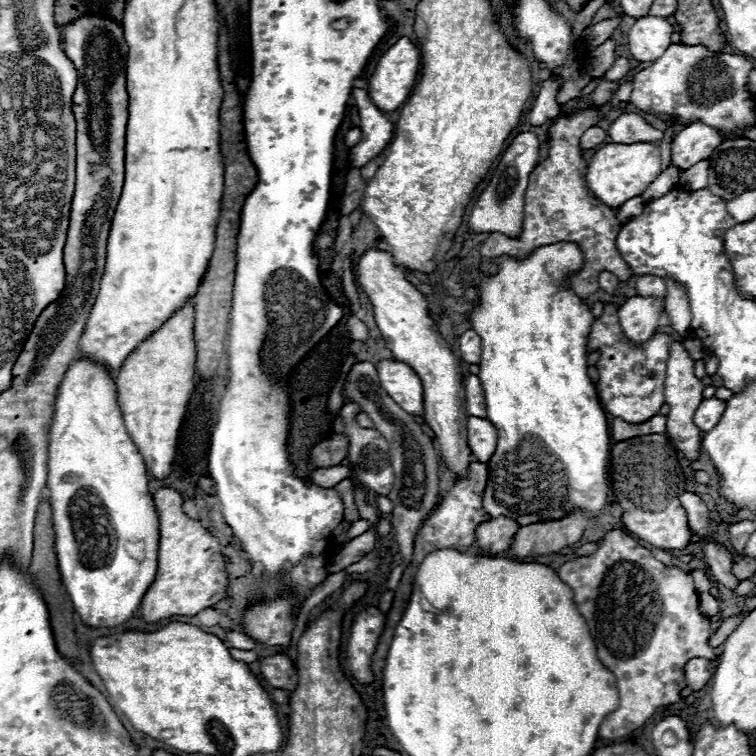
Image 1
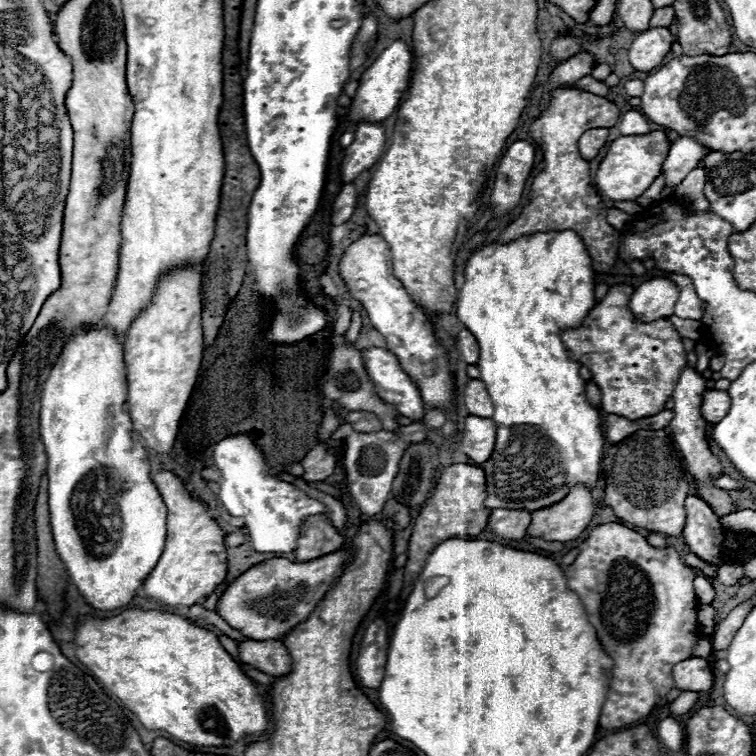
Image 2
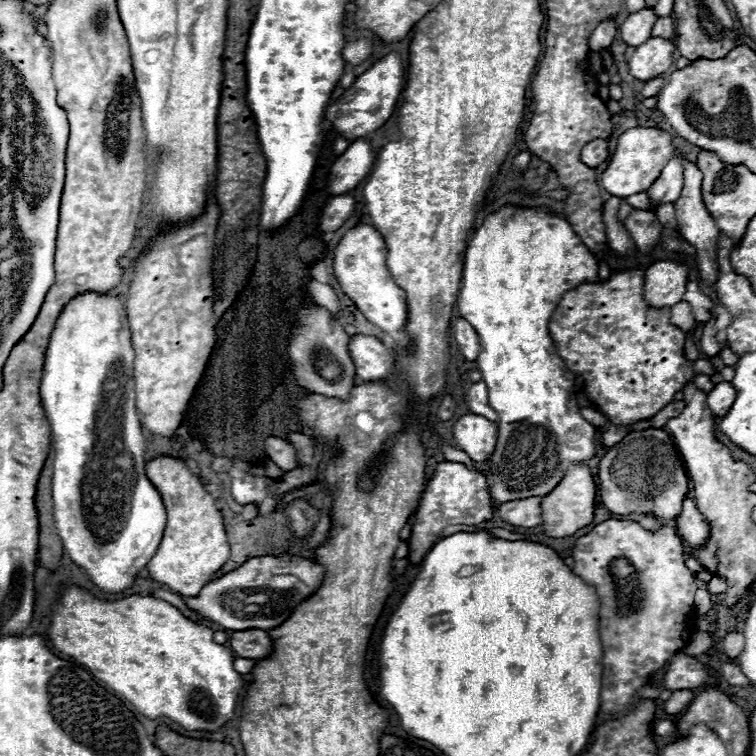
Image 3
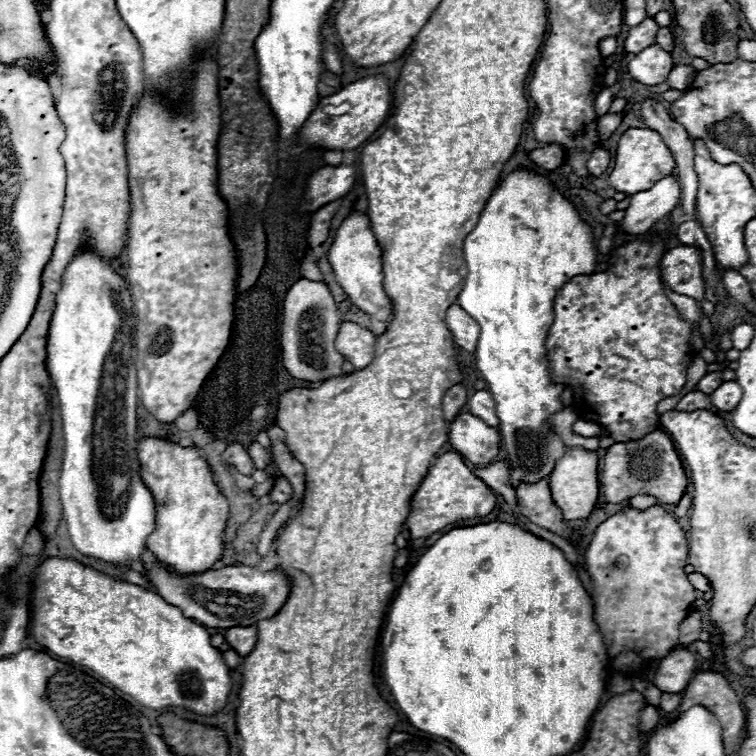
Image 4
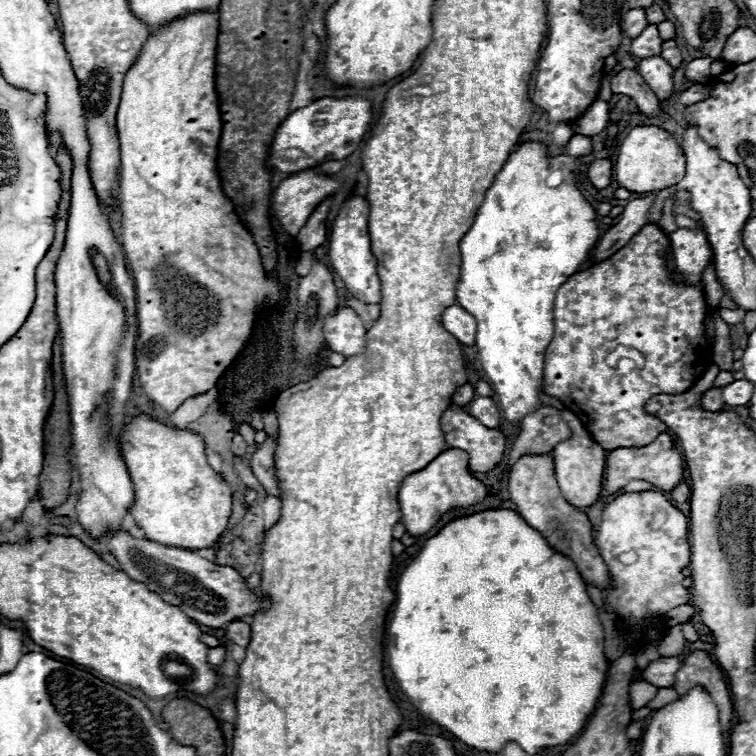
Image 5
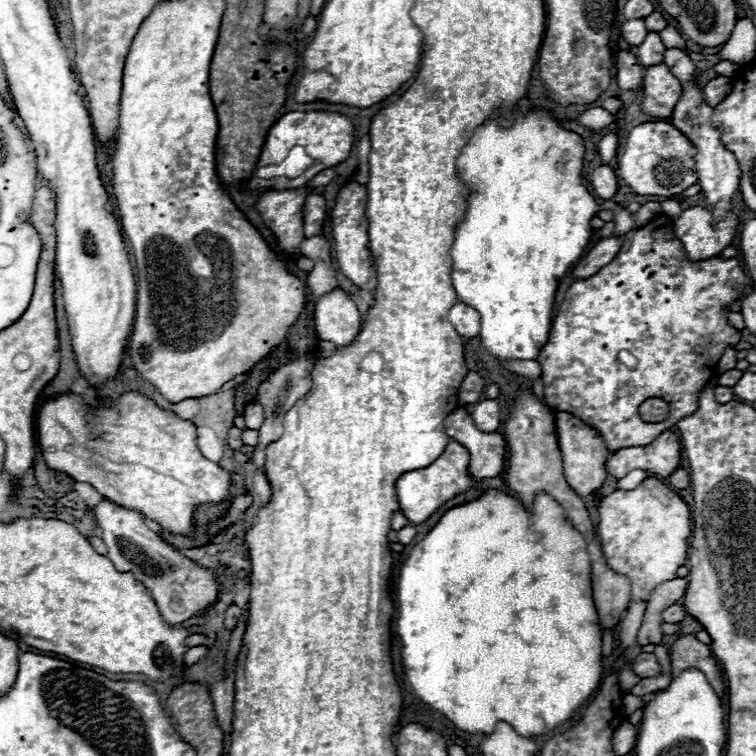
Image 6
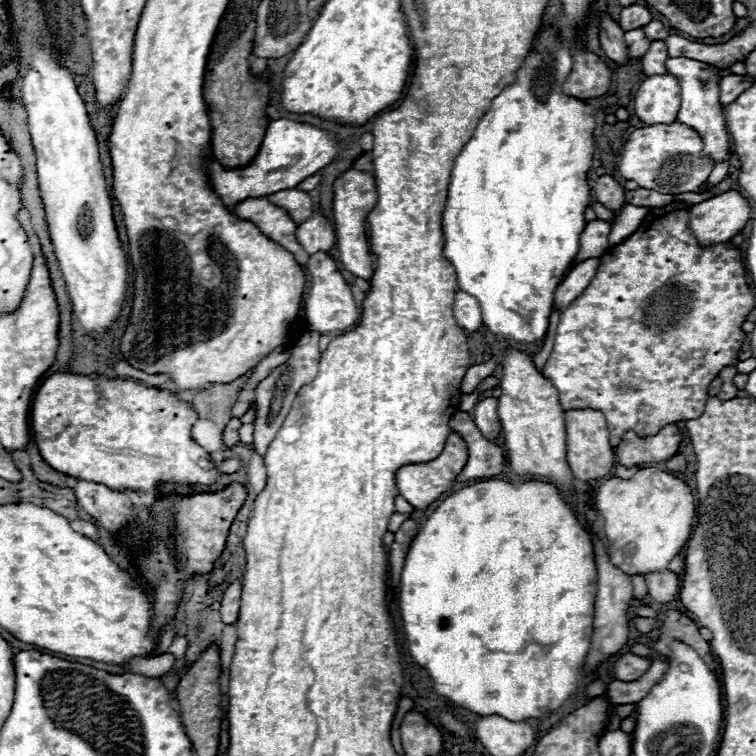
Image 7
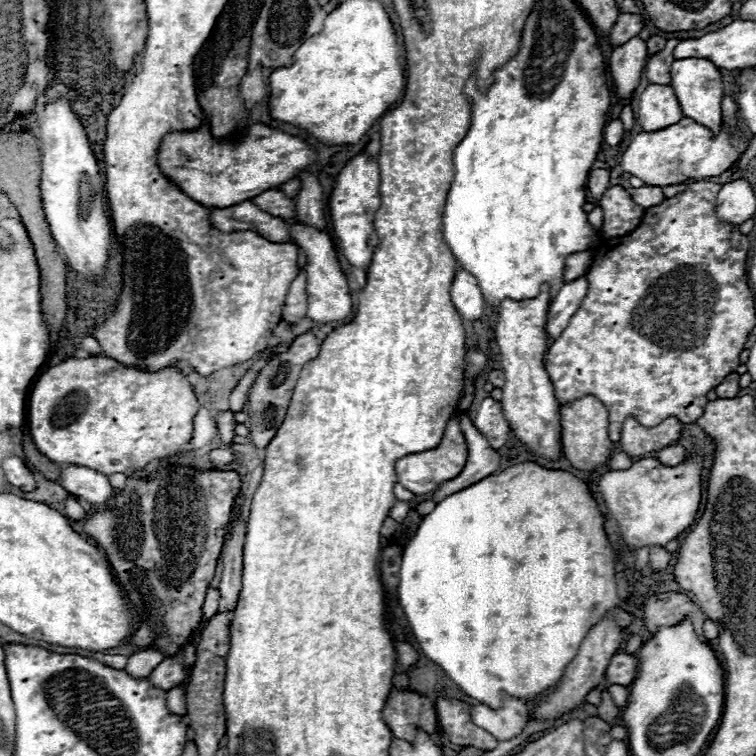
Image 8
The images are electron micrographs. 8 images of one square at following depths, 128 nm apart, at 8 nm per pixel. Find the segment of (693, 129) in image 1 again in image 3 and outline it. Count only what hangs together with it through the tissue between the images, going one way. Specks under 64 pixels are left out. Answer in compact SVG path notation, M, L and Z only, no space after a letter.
M674 156L664 166L660 178L646 192L656 202L674 202L680 196L682 184L684 184L684 158Z

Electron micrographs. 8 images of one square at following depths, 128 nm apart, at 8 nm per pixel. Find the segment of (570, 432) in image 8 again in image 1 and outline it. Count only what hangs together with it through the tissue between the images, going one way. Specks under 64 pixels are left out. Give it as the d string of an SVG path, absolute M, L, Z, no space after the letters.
M572 512L570 516L556 522L540 522L524 526L516 532L510 546L510 554L516 560L528 556L550 556L562 548L578 542L586 530L588 518L582 512Z

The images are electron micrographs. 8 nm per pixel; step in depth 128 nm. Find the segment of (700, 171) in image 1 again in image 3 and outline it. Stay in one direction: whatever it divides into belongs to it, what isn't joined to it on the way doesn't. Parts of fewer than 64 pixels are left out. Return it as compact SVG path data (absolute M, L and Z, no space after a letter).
M688 162L684 166L684 188L680 192L680 198L674 202L676 208L676 220L680 226L680 234L698 250L698 260L700 260L700 274L708 280L714 282L716 280L716 272L718 272L718 264L716 264L716 236L718 236L718 228L714 218L710 216L710 212L706 210L706 204L702 200L702 172L698 170L696 164Z

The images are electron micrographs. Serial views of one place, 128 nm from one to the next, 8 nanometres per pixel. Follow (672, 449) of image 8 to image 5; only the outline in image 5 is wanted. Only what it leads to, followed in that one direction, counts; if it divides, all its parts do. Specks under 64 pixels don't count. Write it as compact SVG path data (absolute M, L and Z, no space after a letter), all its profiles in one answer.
M680 482L680 484L672 490L670 496L672 496L674 502L680 502L680 504L682 504L682 502L688 502L688 500L690 500L690 488L688 488L688 484L686 484L686 482Z

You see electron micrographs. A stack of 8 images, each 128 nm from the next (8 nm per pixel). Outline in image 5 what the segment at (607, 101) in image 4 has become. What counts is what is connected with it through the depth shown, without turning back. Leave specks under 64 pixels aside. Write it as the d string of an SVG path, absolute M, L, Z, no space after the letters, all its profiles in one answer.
M596 100L586 114L574 124L574 132L576 134L584 134L584 136L594 136L600 134L608 124L608 102L604 100Z

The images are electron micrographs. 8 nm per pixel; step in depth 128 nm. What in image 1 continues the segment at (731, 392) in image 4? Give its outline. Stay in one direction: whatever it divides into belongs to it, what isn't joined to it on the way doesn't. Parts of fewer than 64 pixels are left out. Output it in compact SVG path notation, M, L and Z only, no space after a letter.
M708 398L708 400L702 400L700 406L696 408L696 414L694 414L694 424L700 428L700 432L710 432L718 420L722 418L726 410L726 402L724 400L718 400L718 398Z

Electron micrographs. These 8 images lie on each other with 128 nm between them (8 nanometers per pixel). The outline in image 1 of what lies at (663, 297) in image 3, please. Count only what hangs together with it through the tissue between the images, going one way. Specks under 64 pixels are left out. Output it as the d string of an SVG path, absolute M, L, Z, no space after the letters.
M634 296L620 310L618 320L624 336L634 344L644 344L656 330L660 312L664 310L664 300L652 300Z

